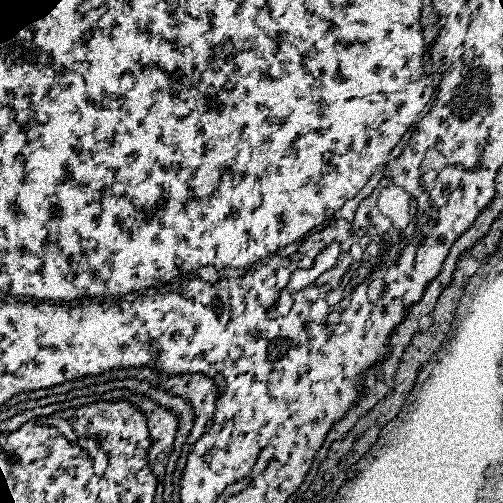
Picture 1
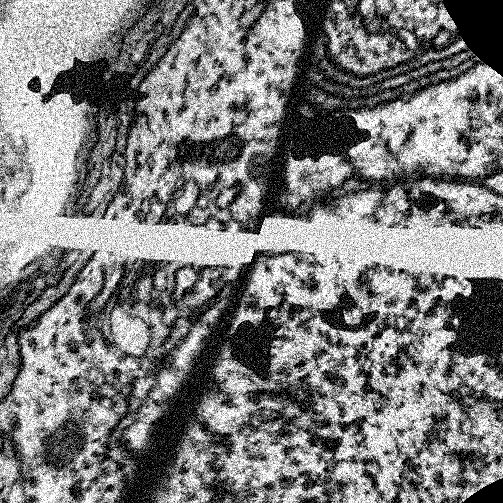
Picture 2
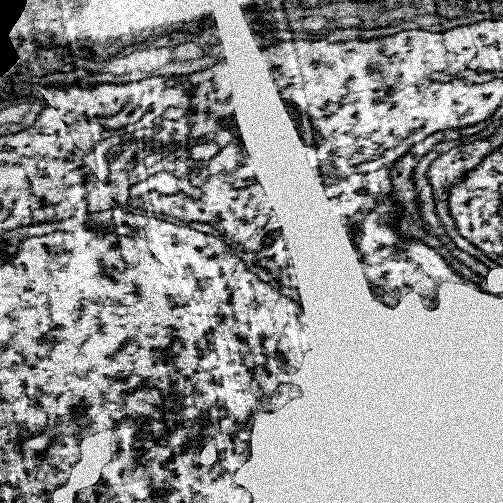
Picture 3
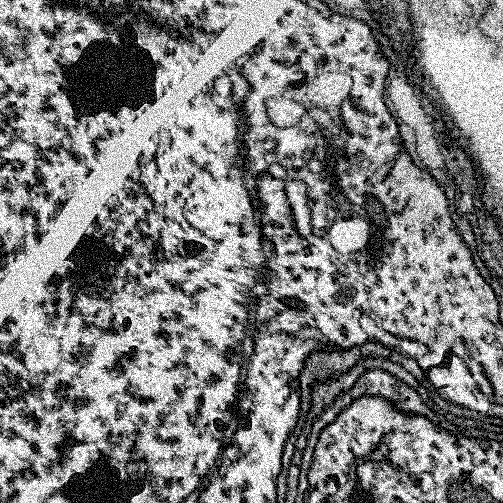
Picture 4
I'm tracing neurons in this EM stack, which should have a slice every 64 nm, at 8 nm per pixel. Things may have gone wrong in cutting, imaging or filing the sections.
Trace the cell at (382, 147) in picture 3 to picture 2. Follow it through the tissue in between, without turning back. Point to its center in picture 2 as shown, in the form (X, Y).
(221, 94)

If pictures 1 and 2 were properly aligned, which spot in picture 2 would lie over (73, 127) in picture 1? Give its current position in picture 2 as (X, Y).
(418, 380)

